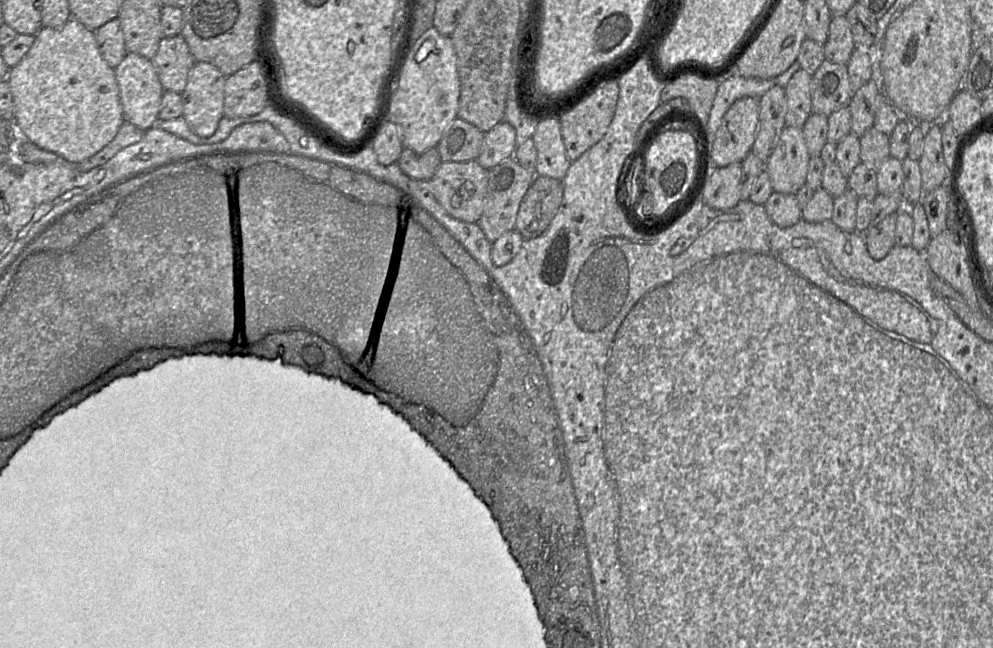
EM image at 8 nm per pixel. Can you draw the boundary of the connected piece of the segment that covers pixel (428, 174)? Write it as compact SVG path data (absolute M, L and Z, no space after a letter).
M436 147L423 153L416 153L411 149L404 148L398 159L401 170L415 180L430 180L441 162Z

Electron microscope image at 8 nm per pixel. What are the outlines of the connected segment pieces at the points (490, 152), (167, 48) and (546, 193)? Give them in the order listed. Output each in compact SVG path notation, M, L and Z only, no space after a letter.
M501 121L488 132L477 157L478 163L489 170L507 158L513 158L516 149L516 133L514 127L506 121Z
M179 34L162 37L153 63L163 89L181 94L196 61L184 38Z
M536 175L523 196L515 229L523 239L541 235L557 213L563 196L563 180Z

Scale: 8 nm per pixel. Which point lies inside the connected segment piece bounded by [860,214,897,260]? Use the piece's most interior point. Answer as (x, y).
(880, 239)

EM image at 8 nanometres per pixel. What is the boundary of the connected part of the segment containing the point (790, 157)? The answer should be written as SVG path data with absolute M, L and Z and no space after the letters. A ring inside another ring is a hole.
M785 126L765 165L773 191L796 195L807 181L810 157L802 128Z

